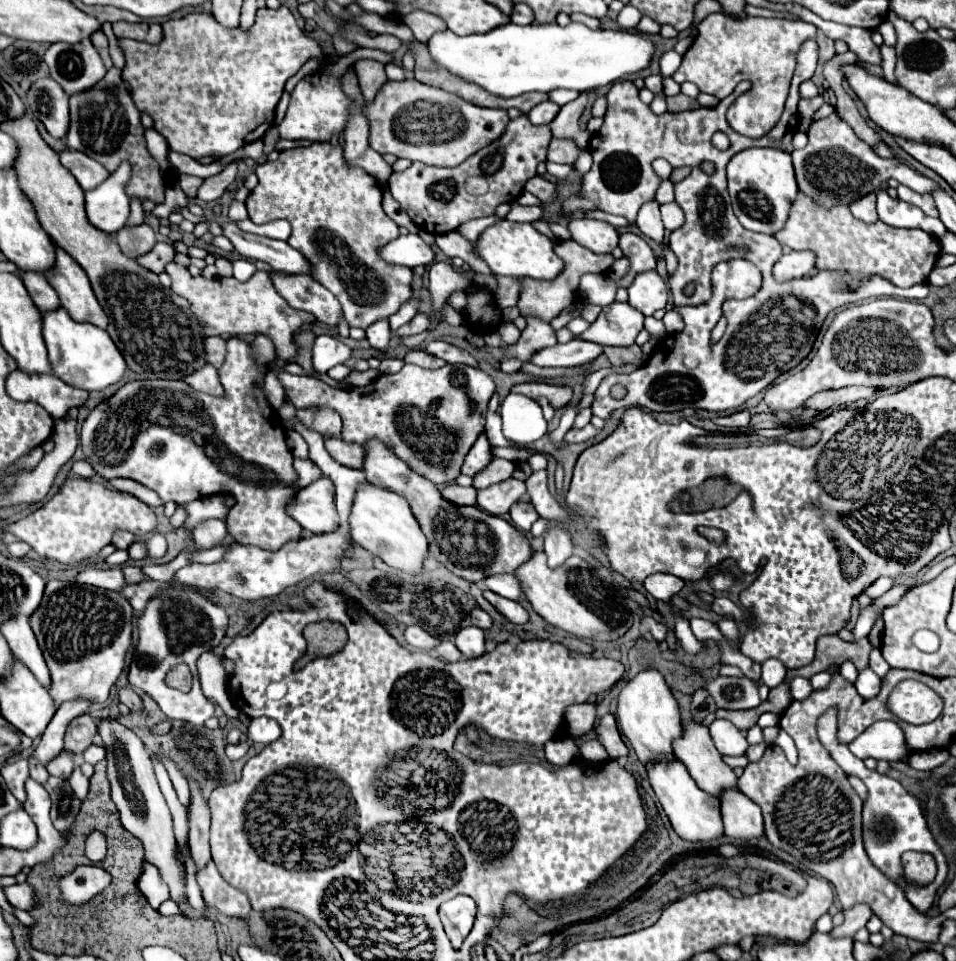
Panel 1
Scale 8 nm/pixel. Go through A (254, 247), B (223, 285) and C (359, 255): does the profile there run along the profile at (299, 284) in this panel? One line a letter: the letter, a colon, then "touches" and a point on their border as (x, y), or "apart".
A: touches (291, 273)
B: touches (287, 301)
C: touches (329, 292)

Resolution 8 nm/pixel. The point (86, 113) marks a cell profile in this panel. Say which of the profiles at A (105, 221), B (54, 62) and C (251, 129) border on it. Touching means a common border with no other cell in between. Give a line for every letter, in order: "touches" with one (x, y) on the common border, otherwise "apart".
A: touches (131, 174)
B: touches (91, 85)
C: touches (129, 91)

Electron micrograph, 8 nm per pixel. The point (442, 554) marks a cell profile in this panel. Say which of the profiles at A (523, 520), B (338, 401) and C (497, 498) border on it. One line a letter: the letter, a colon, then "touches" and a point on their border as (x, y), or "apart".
A: touches (520, 530)
B: touches (403, 461)
C: touches (487, 511)

